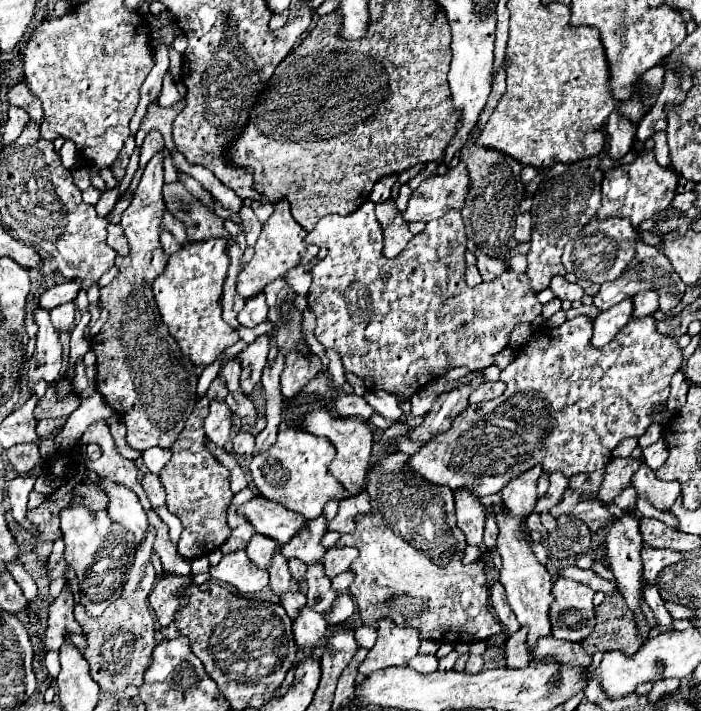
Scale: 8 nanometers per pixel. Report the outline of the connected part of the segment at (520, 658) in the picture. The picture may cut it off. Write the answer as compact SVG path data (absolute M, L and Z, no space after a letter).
M519 629L515 635L511 635L507 641L505 641L505 661L507 661L507 667L513 667L513 669L525 669L531 661L531 655L525 647L525 637L527 637L527 631Z

